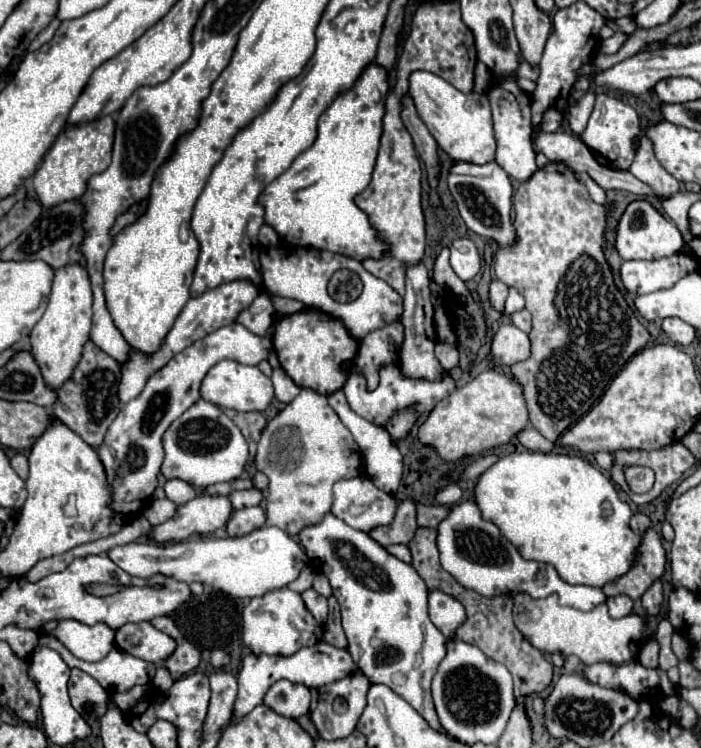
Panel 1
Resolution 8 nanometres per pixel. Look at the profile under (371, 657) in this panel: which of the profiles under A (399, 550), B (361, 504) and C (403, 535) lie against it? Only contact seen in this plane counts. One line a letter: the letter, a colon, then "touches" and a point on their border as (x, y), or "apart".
A: touches (396, 557)
B: touches (347, 523)
C: touches (375, 540)

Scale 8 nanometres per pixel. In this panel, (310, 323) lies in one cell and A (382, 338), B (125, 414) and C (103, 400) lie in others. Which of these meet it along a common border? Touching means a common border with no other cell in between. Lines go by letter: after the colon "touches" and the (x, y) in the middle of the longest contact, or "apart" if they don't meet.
A: touches (356, 351)
B: touches (272, 338)
C: apart

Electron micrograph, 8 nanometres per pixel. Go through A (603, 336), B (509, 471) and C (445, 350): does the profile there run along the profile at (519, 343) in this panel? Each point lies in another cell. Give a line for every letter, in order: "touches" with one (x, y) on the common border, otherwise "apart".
A: touches (527, 356)
B: apart
C: apart

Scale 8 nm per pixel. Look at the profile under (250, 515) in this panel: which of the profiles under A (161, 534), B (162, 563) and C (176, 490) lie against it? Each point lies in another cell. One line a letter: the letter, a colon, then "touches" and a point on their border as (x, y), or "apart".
A: touches (227, 520)
B: touches (245, 534)
C: apart

